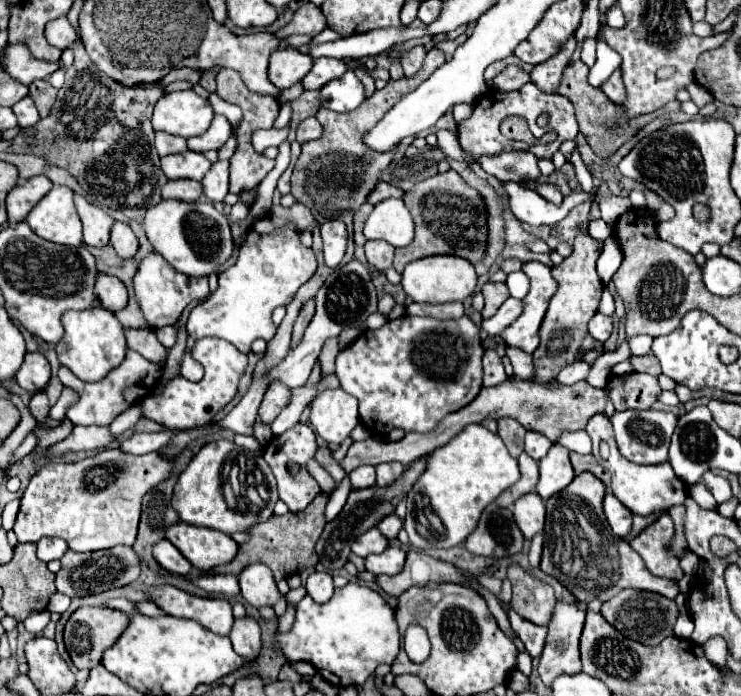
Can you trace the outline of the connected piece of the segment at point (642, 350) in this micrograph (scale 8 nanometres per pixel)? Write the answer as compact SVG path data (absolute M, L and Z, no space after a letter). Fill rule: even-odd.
M639 335L639 337L633 337L633 339L629 341L629 345L631 345L631 355L647 355L647 353L651 351L652 343L653 337L649 337L649 335Z

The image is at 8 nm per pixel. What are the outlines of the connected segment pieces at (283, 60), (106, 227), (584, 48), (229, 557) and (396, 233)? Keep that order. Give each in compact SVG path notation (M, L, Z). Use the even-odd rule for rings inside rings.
M279 47L271 53L269 61L269 79L279 87L287 89L301 81L313 65L313 59L309 59L305 53L297 51L295 47Z
M75 195L75 207L79 211L81 223L83 223L83 241L89 247L105 247L109 245L109 233L115 223L113 217L109 217L99 207L85 201L85 197Z
M585 39L581 45L581 61L589 68L593 67L596 61L596 44L596 39Z
M187 523L173 525L165 537L201 573L233 561L233 555L237 555L239 549L239 545L225 533L209 527L193 527Z
M385 199L371 211L363 233L367 239L383 239L393 247L405 247L415 237L415 225L403 199Z

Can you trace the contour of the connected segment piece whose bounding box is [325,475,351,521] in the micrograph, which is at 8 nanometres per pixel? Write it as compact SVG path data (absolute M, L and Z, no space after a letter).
M345 475L343 481L339 483L339 487L329 495L329 503L327 503L327 509L325 509L325 519L331 521L339 515L339 511L343 509L345 501L347 501L347 495L349 495L349 489L351 489L351 483L349 483L349 477Z

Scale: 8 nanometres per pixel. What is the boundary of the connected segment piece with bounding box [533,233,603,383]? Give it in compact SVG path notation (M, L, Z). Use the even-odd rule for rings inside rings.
M579 233L575 239L573 253L561 265L551 269L553 277L559 283L559 289L549 301L549 309L547 309L541 329L539 329L541 343L533 351L533 363L535 363L533 381L535 383L551 383L557 377L559 369L577 361L577 353L581 351L581 341L589 335L587 325L593 319L593 315L597 313L597 307L601 301L601 291L603 291L603 283L595 271L595 261L599 257L599 253L597 253L599 245L601 243L591 239L587 233Z

